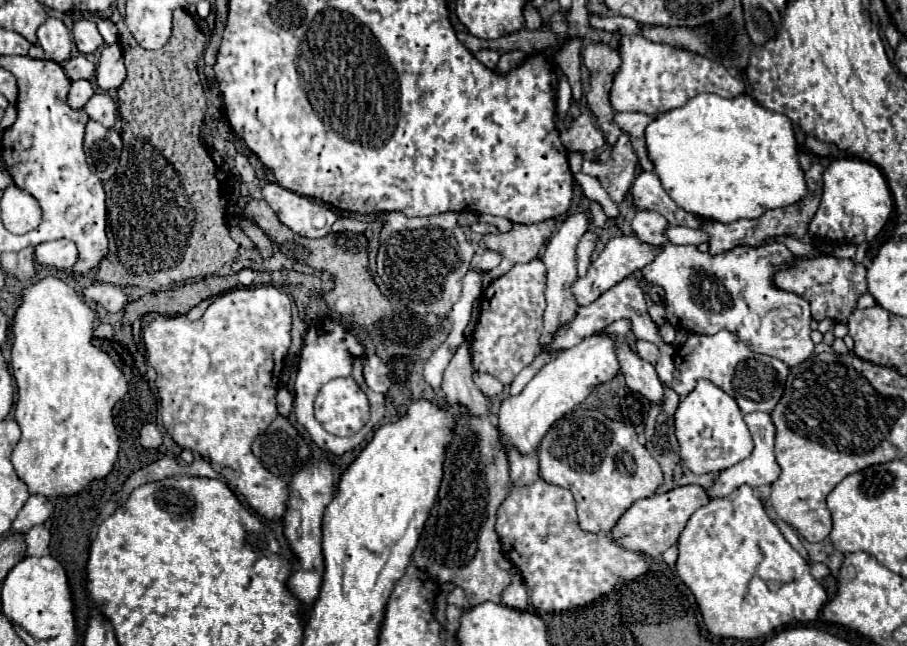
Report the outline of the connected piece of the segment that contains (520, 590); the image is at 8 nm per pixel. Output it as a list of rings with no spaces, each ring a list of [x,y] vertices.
[[[511,569],[511,573],[513,573],[513,583],[503,591],[501,605],[513,607],[513,609],[527,609],[527,591],[525,591],[523,579],[515,569]]]

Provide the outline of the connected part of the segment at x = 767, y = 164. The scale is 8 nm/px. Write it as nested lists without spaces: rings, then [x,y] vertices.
[[[697,95],[687,105],[659,115],[645,129],[649,159],[655,165],[669,197],[687,213],[721,223],[759,219],[765,211],[787,207],[807,195],[805,171],[799,165],[799,151],[791,121],[759,105],[751,95],[723,99],[719,95]]]

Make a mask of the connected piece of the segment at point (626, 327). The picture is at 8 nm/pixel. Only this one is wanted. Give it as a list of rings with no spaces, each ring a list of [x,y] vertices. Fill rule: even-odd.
[[[619,319],[613,325],[609,325],[607,329],[603,329],[603,333],[617,333],[621,337],[629,337],[631,335],[631,323],[625,323],[625,319]]]

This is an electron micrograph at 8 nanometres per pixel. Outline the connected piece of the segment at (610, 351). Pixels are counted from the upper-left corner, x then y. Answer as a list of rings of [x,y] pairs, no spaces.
[[[595,333],[591,337],[585,337],[579,345],[561,351],[557,359],[549,361],[517,397],[505,399],[499,409],[497,425],[505,445],[517,447],[525,453],[537,449],[539,441],[545,437],[545,433],[557,419],[577,407],[599,383],[611,381],[621,369],[615,341],[617,335]]]

